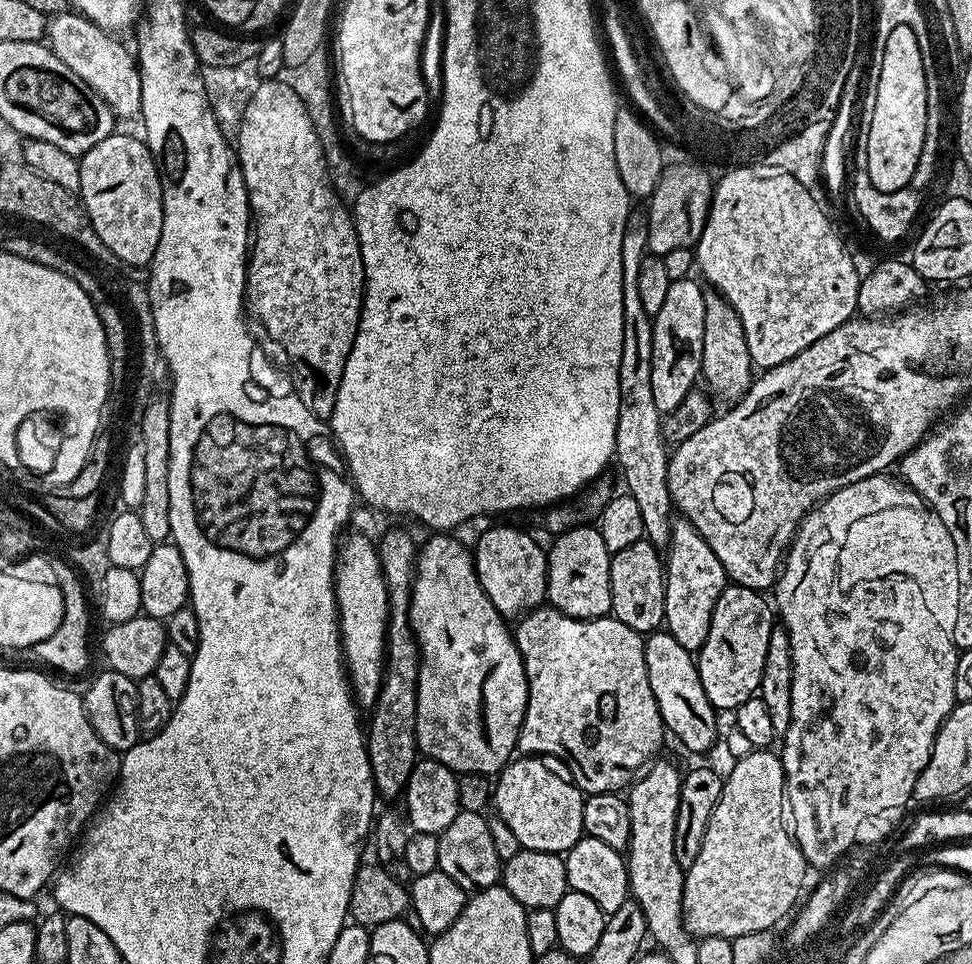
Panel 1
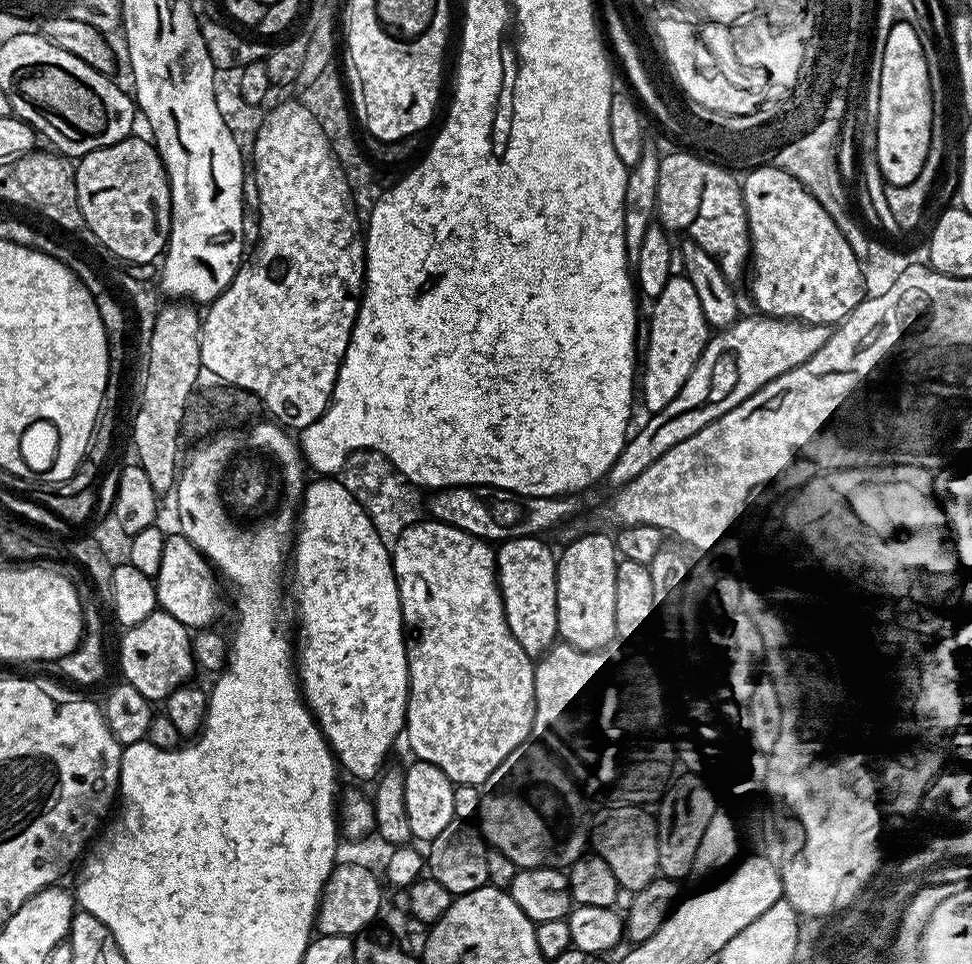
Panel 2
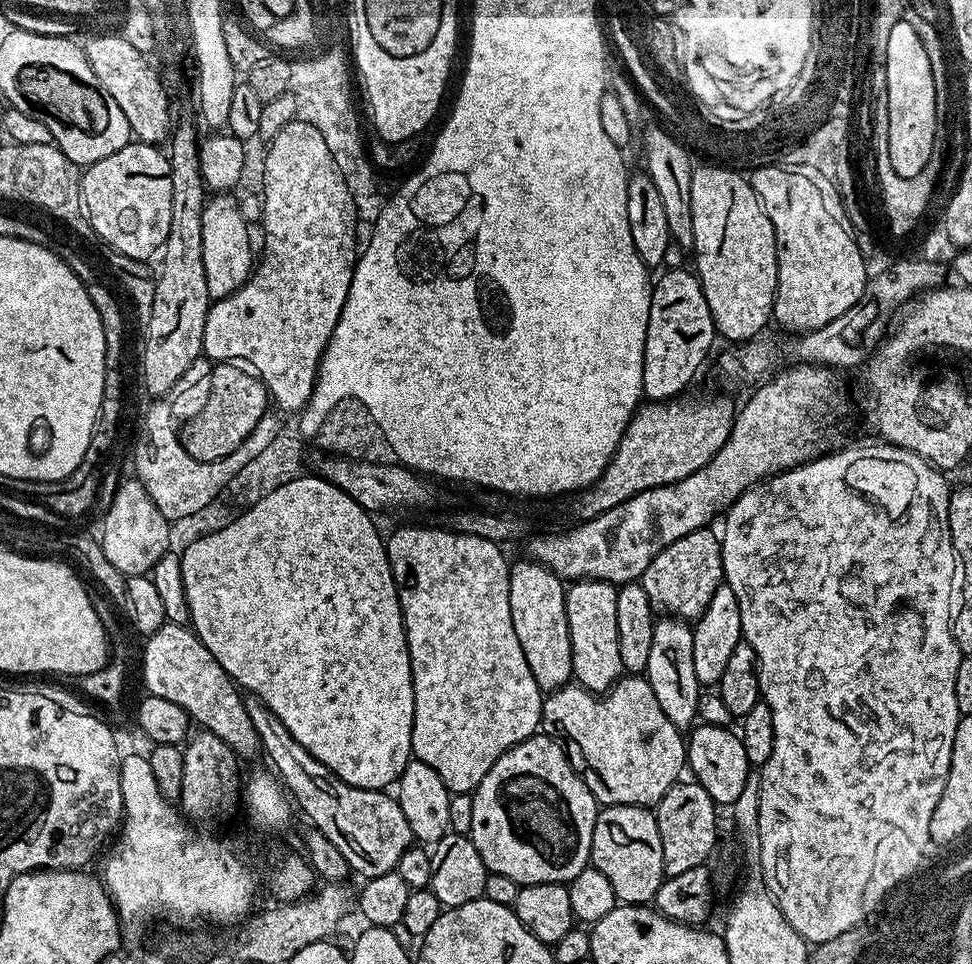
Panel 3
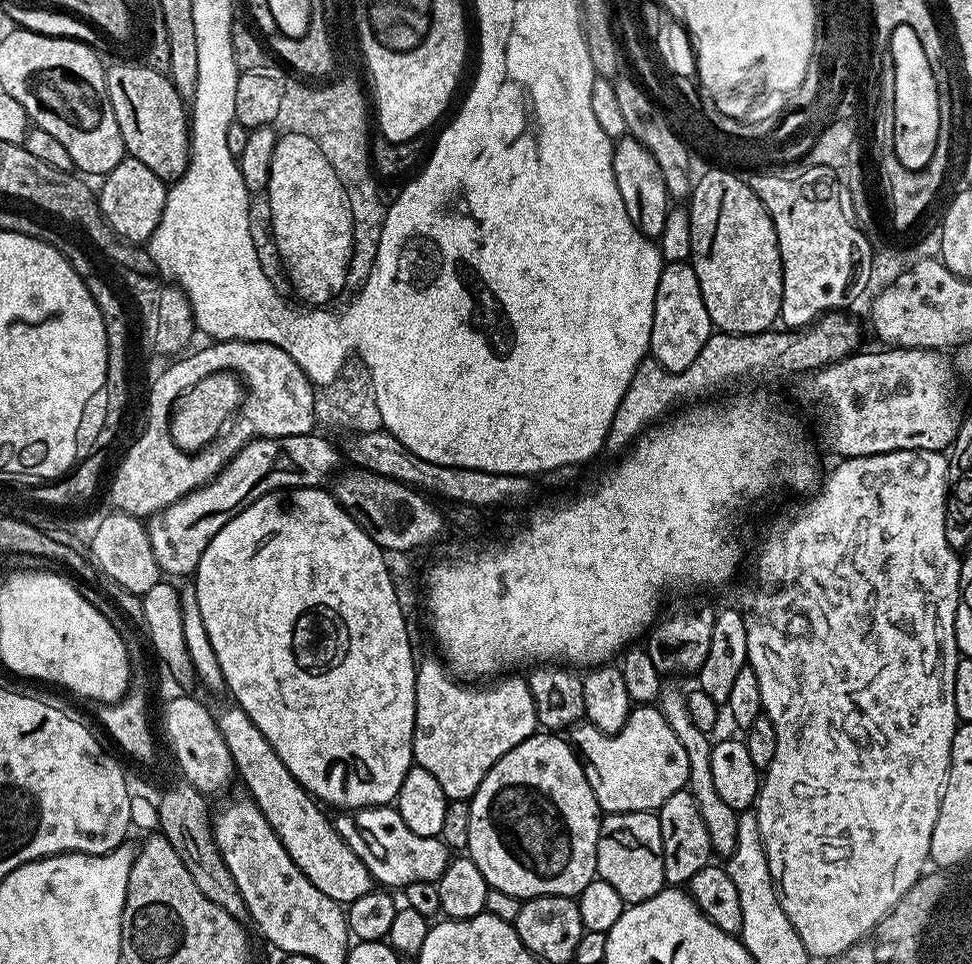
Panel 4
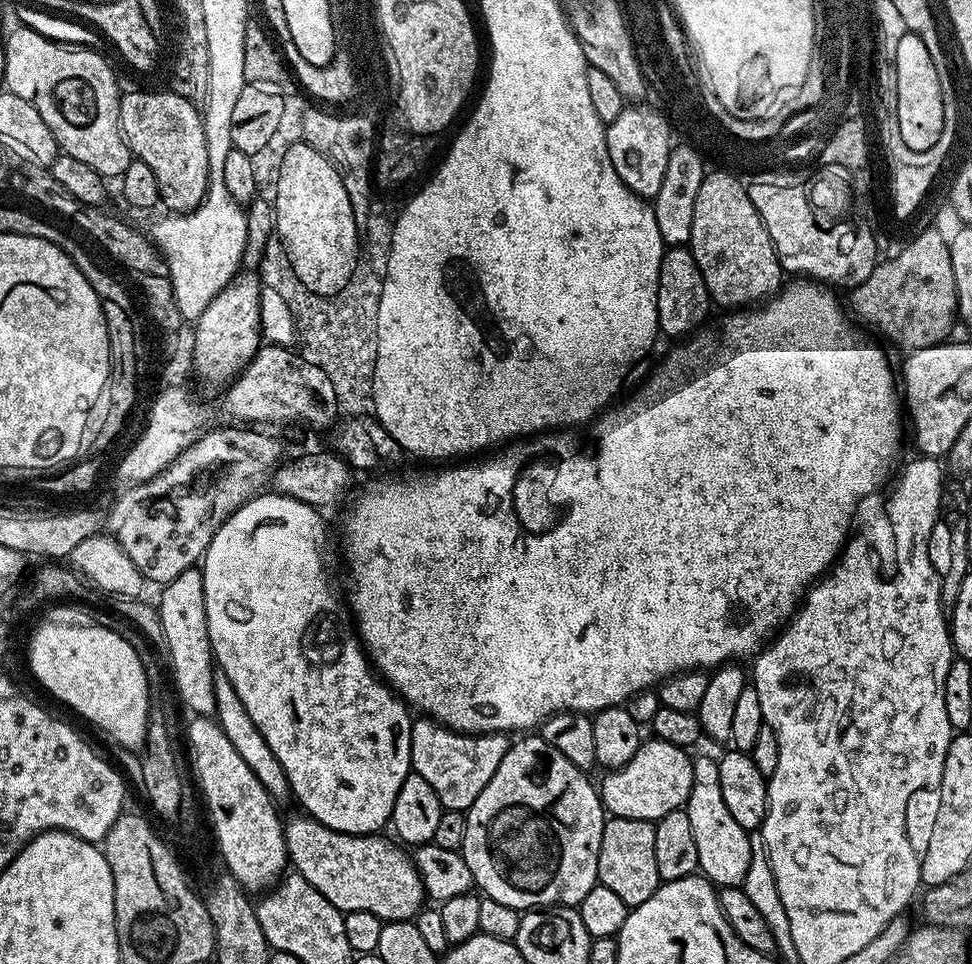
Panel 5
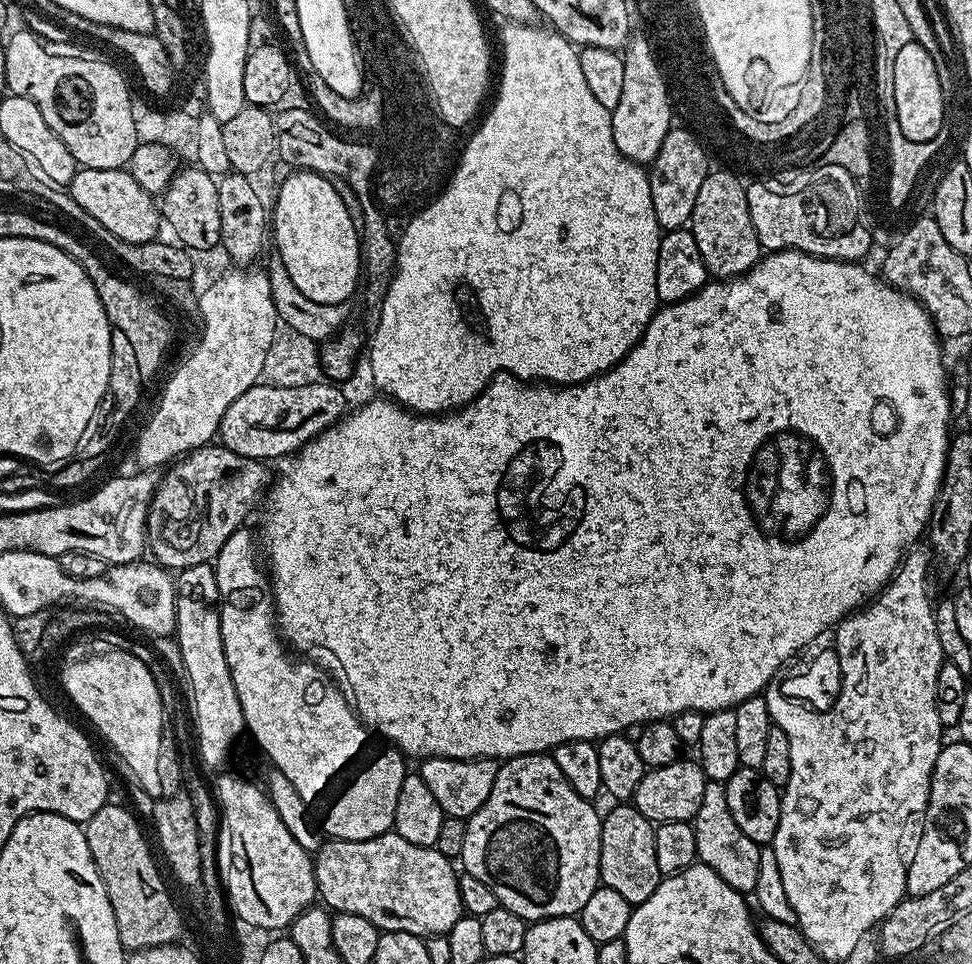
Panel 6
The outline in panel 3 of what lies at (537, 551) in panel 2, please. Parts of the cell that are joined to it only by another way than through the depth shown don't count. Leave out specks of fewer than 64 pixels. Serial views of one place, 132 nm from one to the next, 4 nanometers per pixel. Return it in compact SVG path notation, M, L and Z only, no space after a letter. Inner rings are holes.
M527 558L521 560L521 564L513 563L510 568L510 614L514 622L514 634L518 634L518 642L522 646L522 654L526 654L526 662L530 666L530 674L534 674L534 682L538 682L541 693L551 694L573 679L570 626L564 605L566 584L544 564L536 564Z

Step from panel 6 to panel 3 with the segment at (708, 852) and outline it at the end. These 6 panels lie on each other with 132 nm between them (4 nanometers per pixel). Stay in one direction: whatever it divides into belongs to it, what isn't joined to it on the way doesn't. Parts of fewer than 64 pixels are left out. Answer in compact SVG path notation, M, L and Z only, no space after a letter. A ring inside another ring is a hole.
M671 614L665 615L663 618L657 619L654 626L654 646L650 649L646 679L650 682L650 690L654 690L654 698L658 698L658 706L662 706L662 714L666 714L666 718L670 718L670 722L674 722L676 728L688 730L697 723L698 702L702 695L702 685L698 682L698 674L694 674L693 625L689 621L681 620Z

